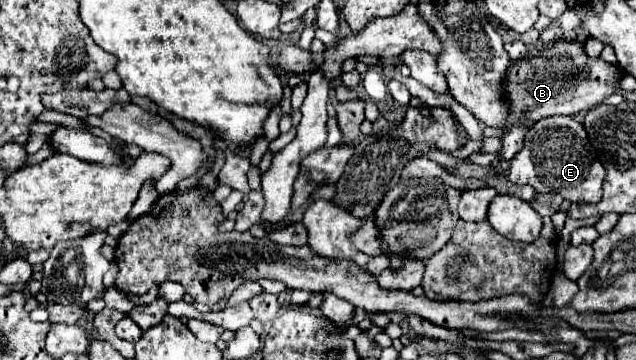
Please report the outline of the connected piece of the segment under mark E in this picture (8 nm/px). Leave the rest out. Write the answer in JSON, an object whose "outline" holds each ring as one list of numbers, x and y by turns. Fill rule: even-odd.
{"outline":[[551,116,535,122,527,132,523,150,509,162,511,182,529,184,539,194,559,192,565,200,575,204,597,204,603,198,605,168,591,146,583,124,571,116]]}

